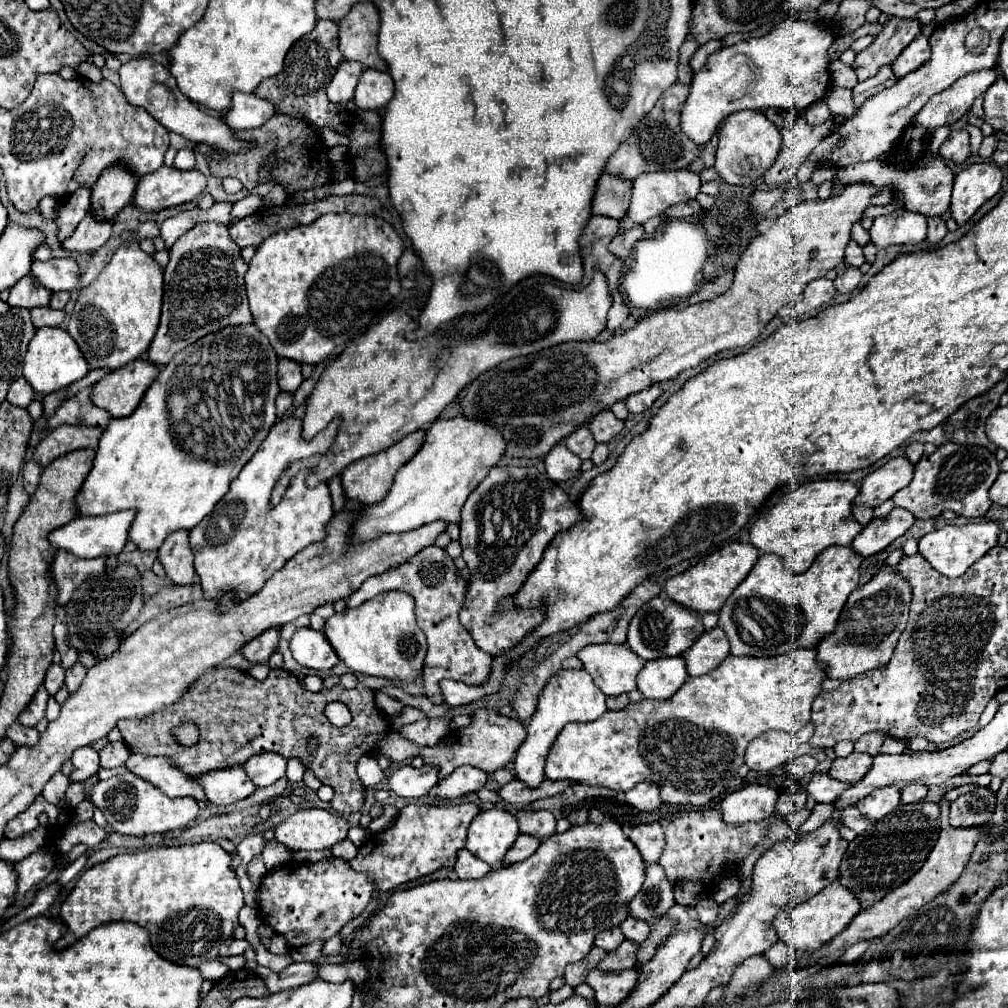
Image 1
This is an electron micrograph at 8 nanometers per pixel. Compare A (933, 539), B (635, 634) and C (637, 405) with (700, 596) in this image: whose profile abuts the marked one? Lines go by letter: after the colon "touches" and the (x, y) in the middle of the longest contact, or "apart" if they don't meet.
A: apart
B: touches (668, 597)
C: apart

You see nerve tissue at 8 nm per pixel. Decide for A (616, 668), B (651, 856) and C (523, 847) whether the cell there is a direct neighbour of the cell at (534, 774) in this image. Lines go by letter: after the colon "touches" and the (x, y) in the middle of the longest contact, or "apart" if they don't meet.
A: touches (594, 682)
B: apart
C: apart

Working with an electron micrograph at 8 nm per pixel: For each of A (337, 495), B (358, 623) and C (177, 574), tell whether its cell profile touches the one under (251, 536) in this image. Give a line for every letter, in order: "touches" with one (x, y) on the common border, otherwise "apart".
A: touches (330, 498)
B: apart
C: touches (193, 557)

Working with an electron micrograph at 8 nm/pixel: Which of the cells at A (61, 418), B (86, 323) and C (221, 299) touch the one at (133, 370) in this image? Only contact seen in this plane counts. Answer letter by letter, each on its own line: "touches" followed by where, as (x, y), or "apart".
A: touches (98, 406)
B: touches (128, 362)
C: touches (151, 362)

